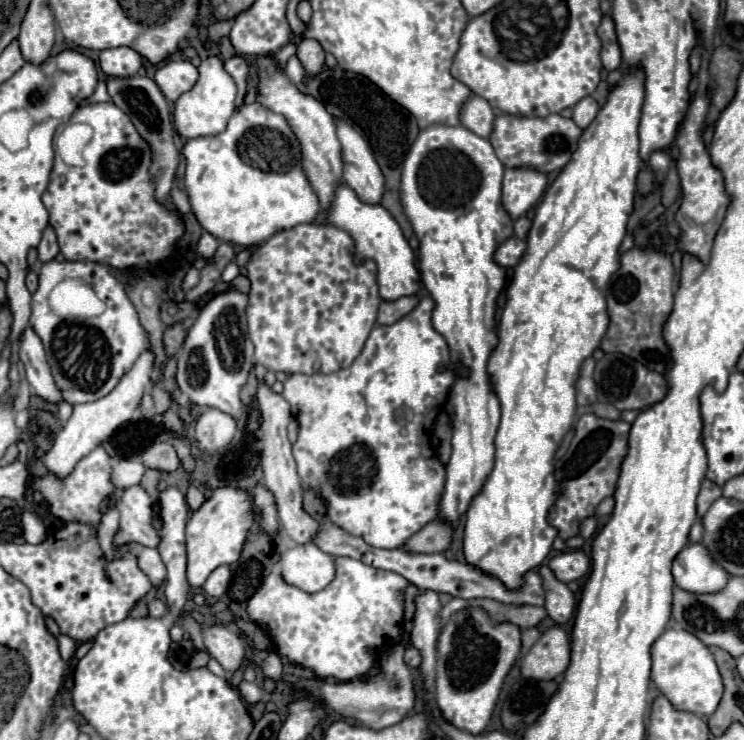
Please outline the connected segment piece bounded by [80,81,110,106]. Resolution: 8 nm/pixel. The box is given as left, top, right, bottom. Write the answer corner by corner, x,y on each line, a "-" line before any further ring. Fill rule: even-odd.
101,81
98,83
97,88
95,89
94,93
90,96
90,98
83,100
80,106
108,101
110,101
110,96
107,92
106,82

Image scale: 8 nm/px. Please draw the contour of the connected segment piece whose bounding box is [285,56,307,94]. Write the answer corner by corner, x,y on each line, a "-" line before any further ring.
293,56
293,58
287,62
285,74
287,74
287,78
297,86
297,90
299,90
299,92
307,94
305,84
303,84
303,66
301,66
301,62
297,60
297,56

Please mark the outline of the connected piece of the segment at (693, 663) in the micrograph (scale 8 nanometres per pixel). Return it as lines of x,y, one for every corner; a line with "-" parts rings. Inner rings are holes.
665,630
651,646
653,672
651,680
655,688
677,708
701,716
711,716
723,696
723,680
709,648
685,630

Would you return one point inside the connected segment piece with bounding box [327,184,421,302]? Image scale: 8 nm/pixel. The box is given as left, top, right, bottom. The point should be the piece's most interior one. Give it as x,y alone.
377,236

